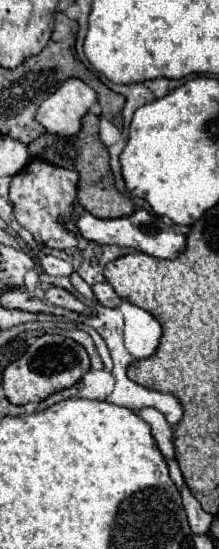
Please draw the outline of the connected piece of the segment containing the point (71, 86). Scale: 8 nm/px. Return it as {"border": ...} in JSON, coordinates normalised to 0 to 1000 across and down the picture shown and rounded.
{"border":[[[311,144],[174,199],[164,217],[219,242],[320,250],[374,231],[374,213],[438,188],[438,166],[365,144]]]}

